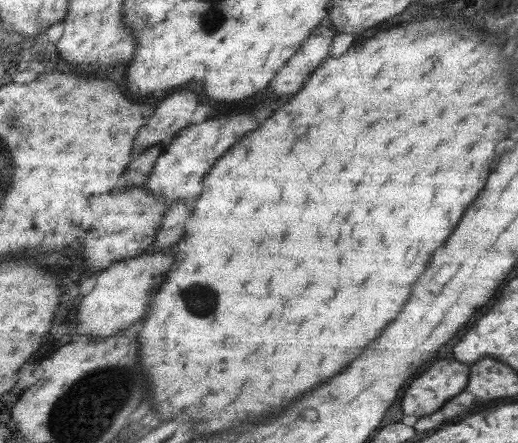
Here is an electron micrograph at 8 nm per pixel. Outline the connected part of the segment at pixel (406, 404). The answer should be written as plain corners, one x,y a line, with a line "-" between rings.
456,360
436,362
424,376
416,378
406,390
402,410
406,416
428,416
442,408
444,402
454,398
468,384
469,365

